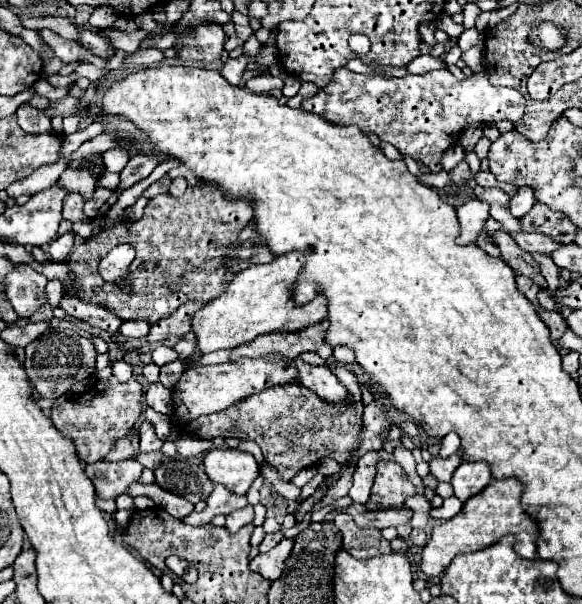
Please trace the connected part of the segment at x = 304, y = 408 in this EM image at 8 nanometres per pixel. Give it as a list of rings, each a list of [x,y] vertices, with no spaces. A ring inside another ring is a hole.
[[[287,383],[249,395],[247,399],[237,401],[233,407],[227,407],[221,413],[201,416],[191,423],[183,423],[181,433],[188,432],[199,439],[251,439],[261,447],[265,463],[275,467],[283,481],[291,481],[301,469],[317,465],[327,455],[345,465],[351,451],[359,445],[361,427],[363,423],[361,419],[357,421],[351,401],[341,407],[331,407],[307,387],[299,383]]]

